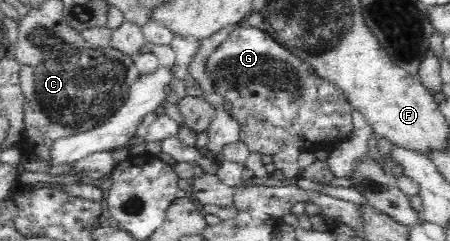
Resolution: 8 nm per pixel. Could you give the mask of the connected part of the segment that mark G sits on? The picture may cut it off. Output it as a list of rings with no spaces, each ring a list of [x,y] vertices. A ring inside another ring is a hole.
[[[240,24],[228,38],[214,50],[204,64],[204,72],[210,76],[214,84],[214,94],[226,100],[227,114],[240,126],[239,140],[258,156],[268,154],[276,169],[280,170],[285,179],[298,176],[298,158],[302,150],[311,152],[326,151],[327,147],[338,147],[352,140],[353,107],[340,90],[327,80],[314,74],[313,68],[299,56],[281,45],[271,33],[262,28],[253,28]]]

